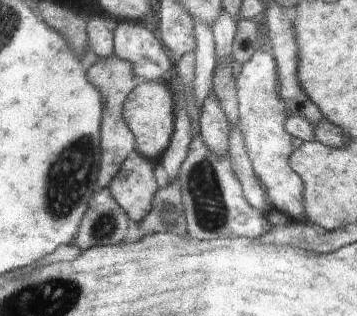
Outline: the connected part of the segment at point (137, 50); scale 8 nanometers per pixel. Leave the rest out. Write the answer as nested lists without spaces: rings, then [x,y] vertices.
[[[121,20],[113,23],[114,28],[114,55],[119,59],[127,59],[134,64],[134,69],[139,80],[163,81],[163,75],[171,69],[171,59],[161,43],[153,37],[149,29],[139,25],[137,21]]]

